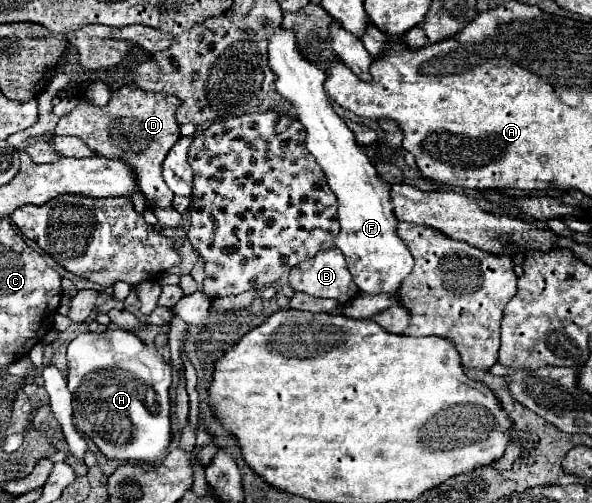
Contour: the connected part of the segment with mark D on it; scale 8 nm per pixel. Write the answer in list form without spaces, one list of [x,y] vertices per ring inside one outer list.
[[[134,84],[122,86],[116,92],[112,92],[112,98],[106,106],[98,108],[92,106],[86,100],[80,100],[78,106],[62,116],[56,124],[54,134],[56,136],[76,136],[84,140],[84,144],[96,152],[96,156],[104,158],[118,158],[126,162],[132,172],[136,174],[136,182],[146,196],[146,200],[152,204],[152,210],[158,218],[158,222],[164,228],[174,228],[180,222],[180,214],[172,208],[174,194],[170,188],[166,188],[166,182],[162,180],[160,166],[162,160],[166,158],[166,152],[176,144],[180,138],[180,126],[174,118],[176,108],[180,98],[172,94],[162,94],[162,92],[150,92],[142,90]]]

